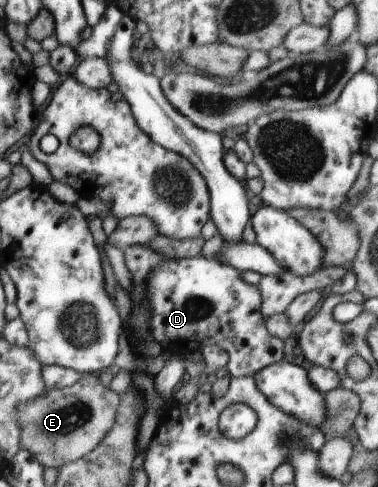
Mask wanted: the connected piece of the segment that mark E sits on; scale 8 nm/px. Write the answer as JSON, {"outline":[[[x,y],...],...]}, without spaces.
{"outline":[[[85,373],[71,387],[47,389],[19,414],[21,446],[47,467],[61,468],[86,457],[102,444],[116,422],[121,397],[99,382],[98,374]]]}

